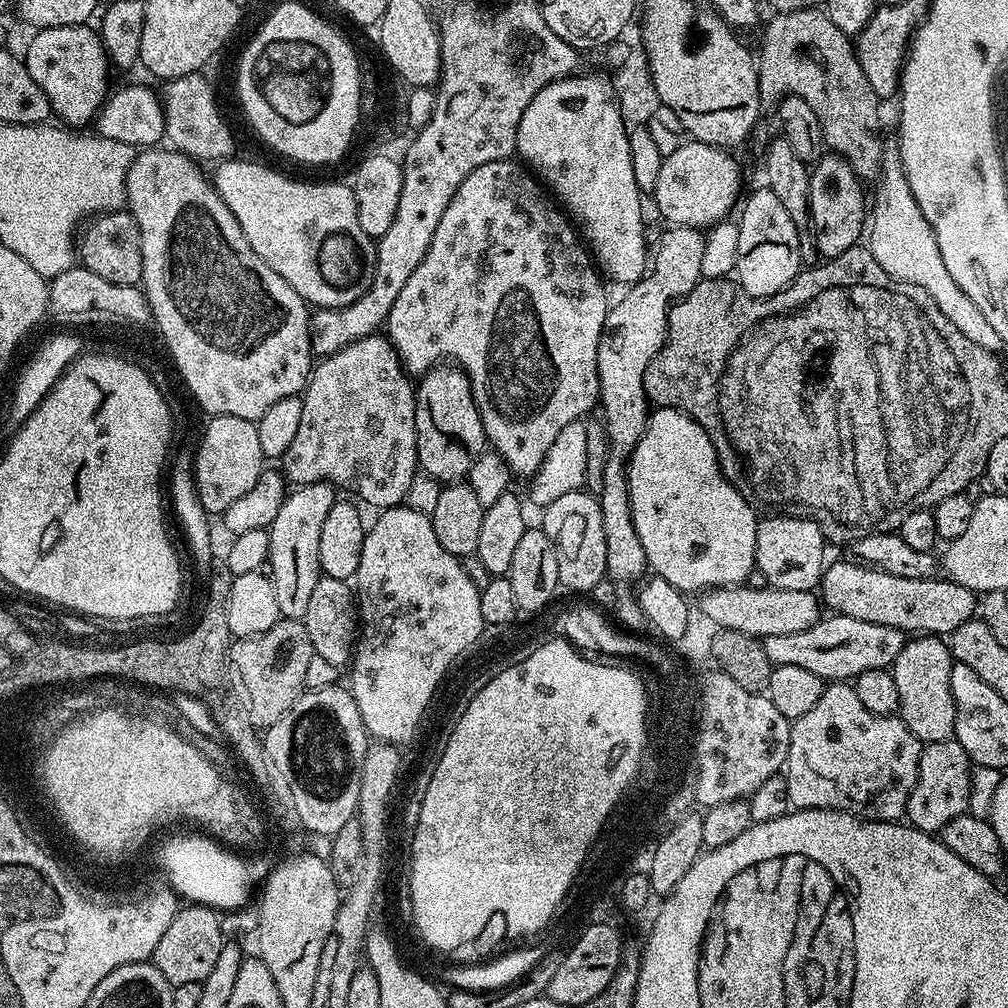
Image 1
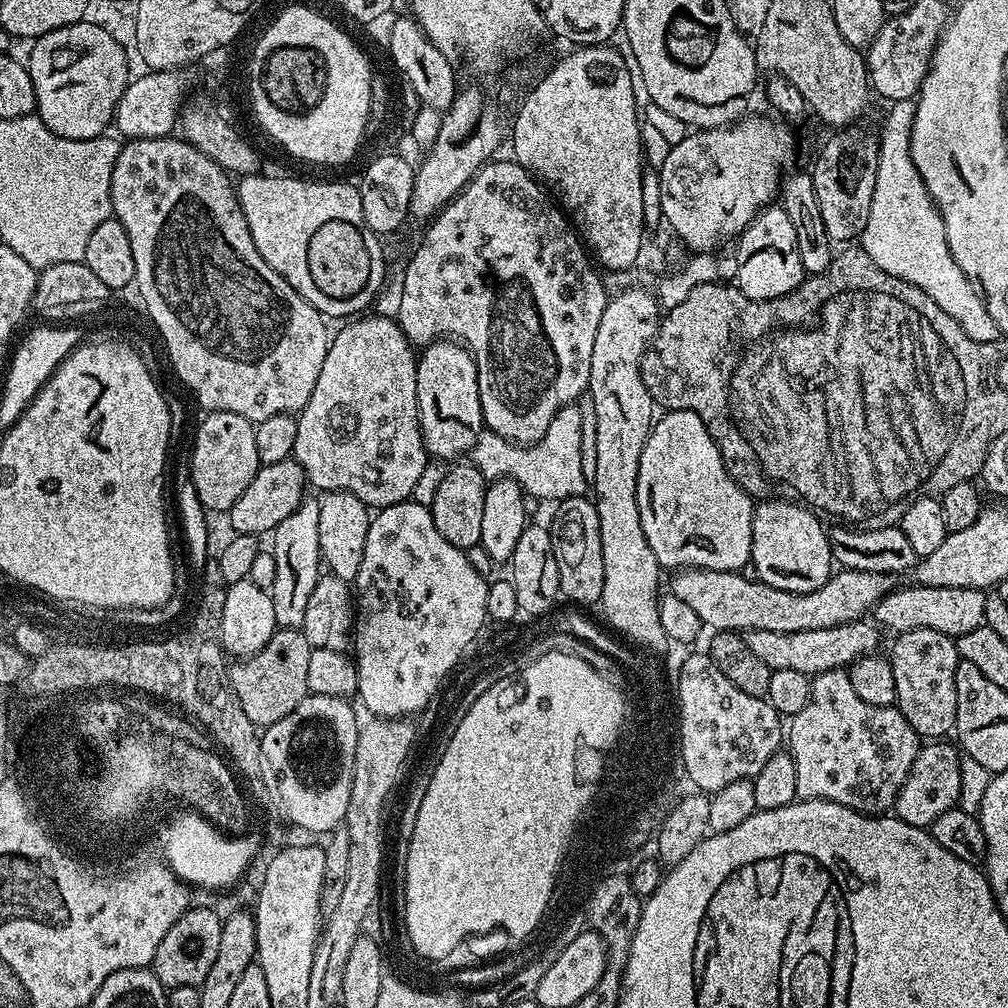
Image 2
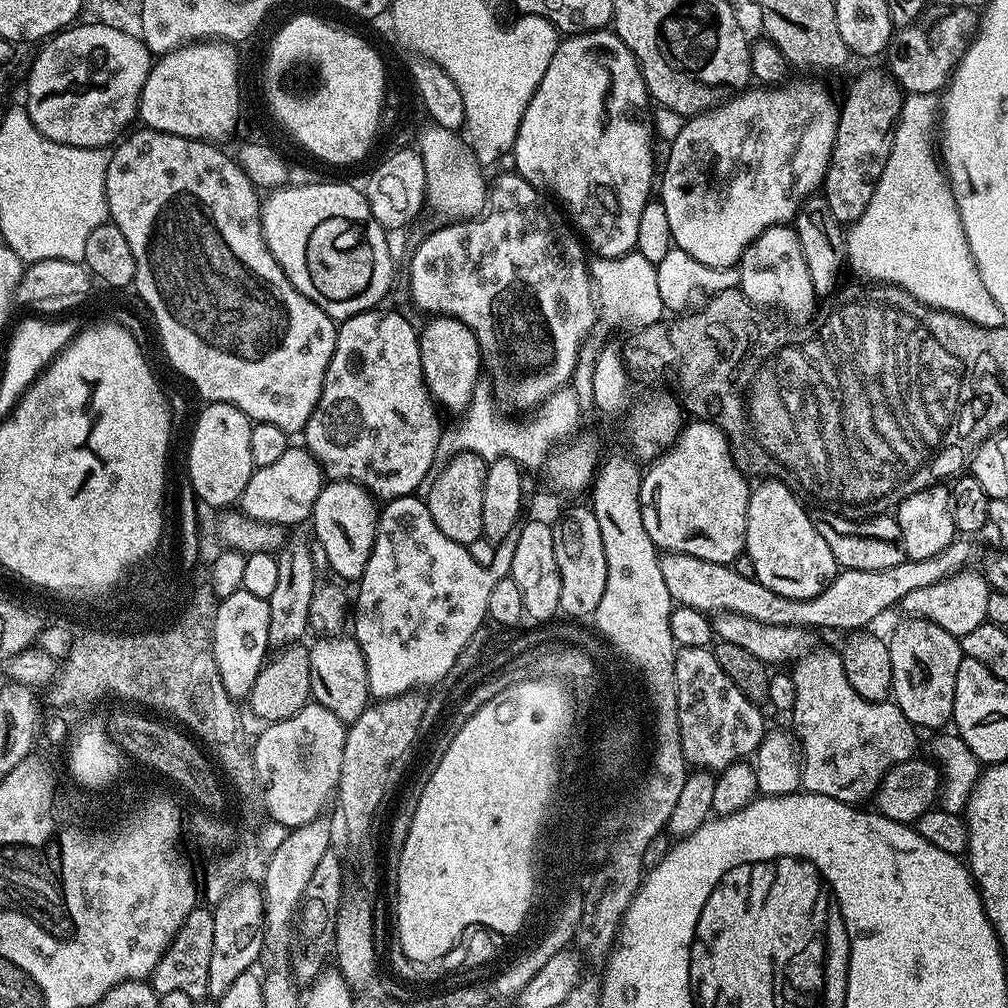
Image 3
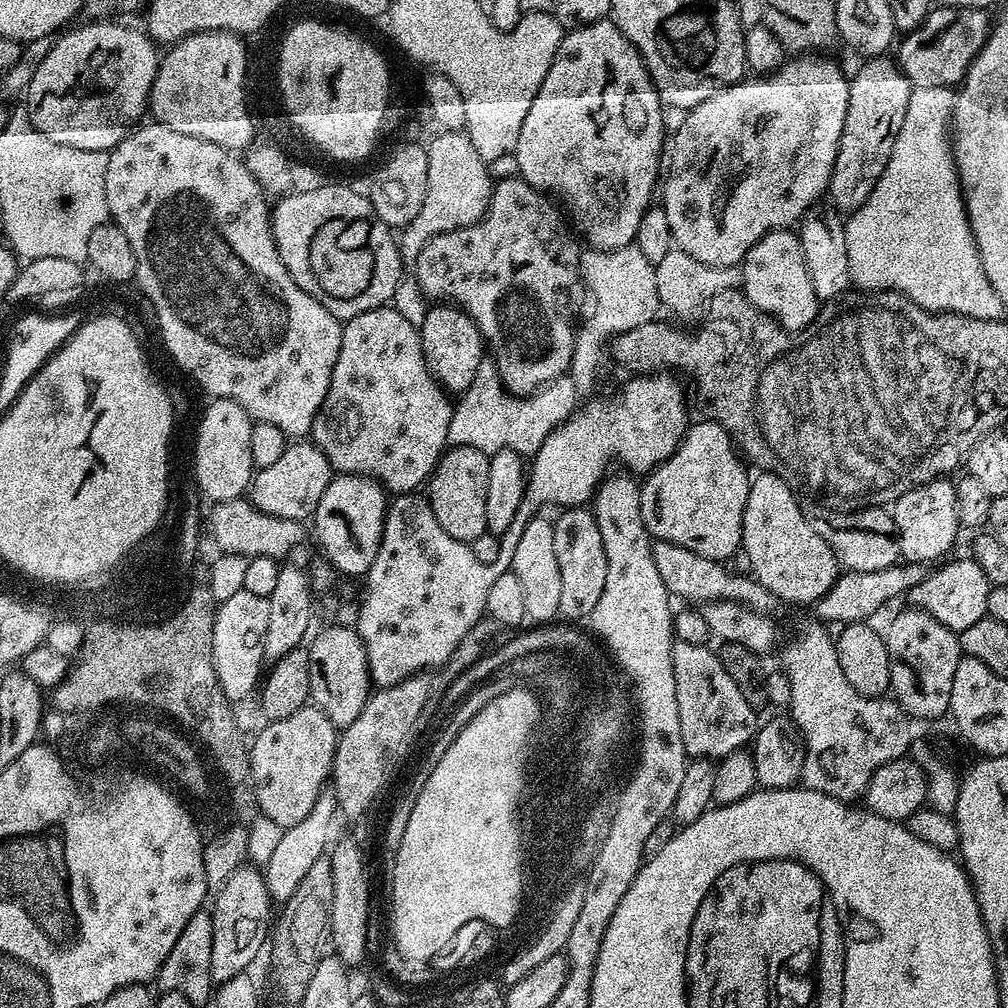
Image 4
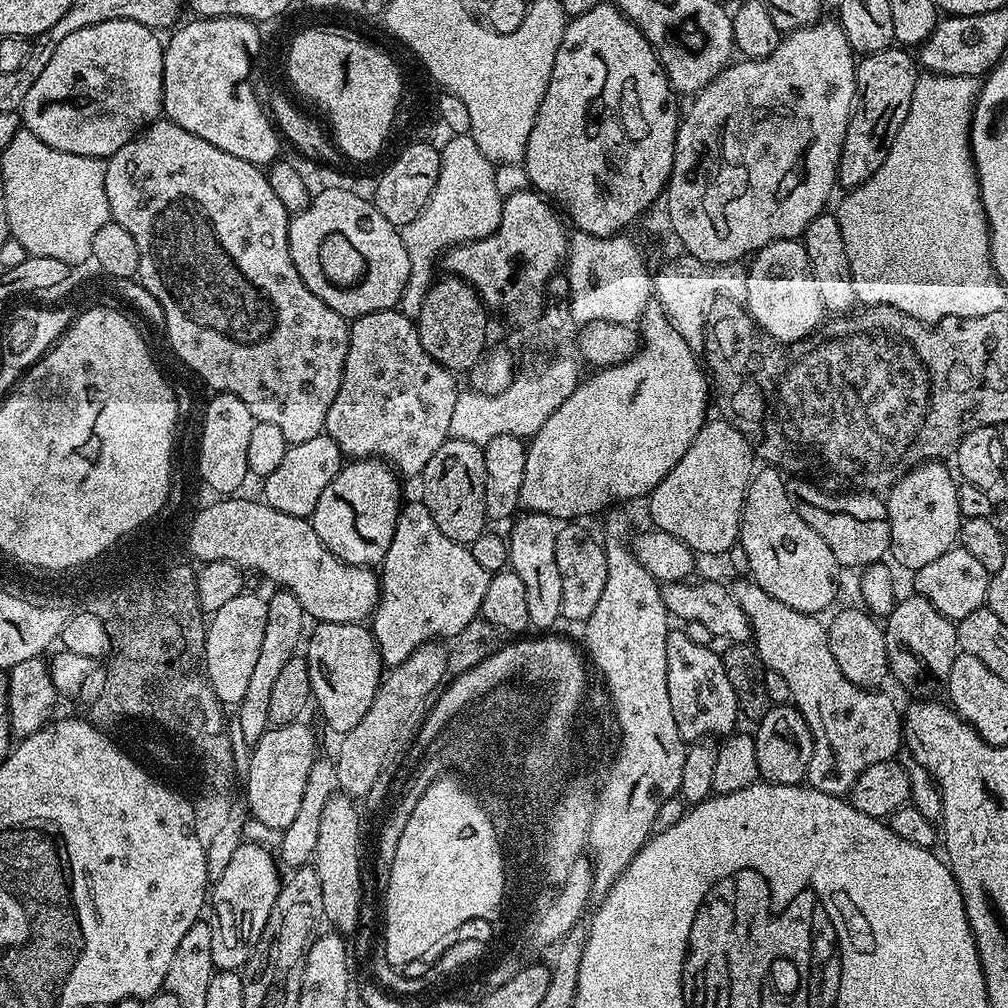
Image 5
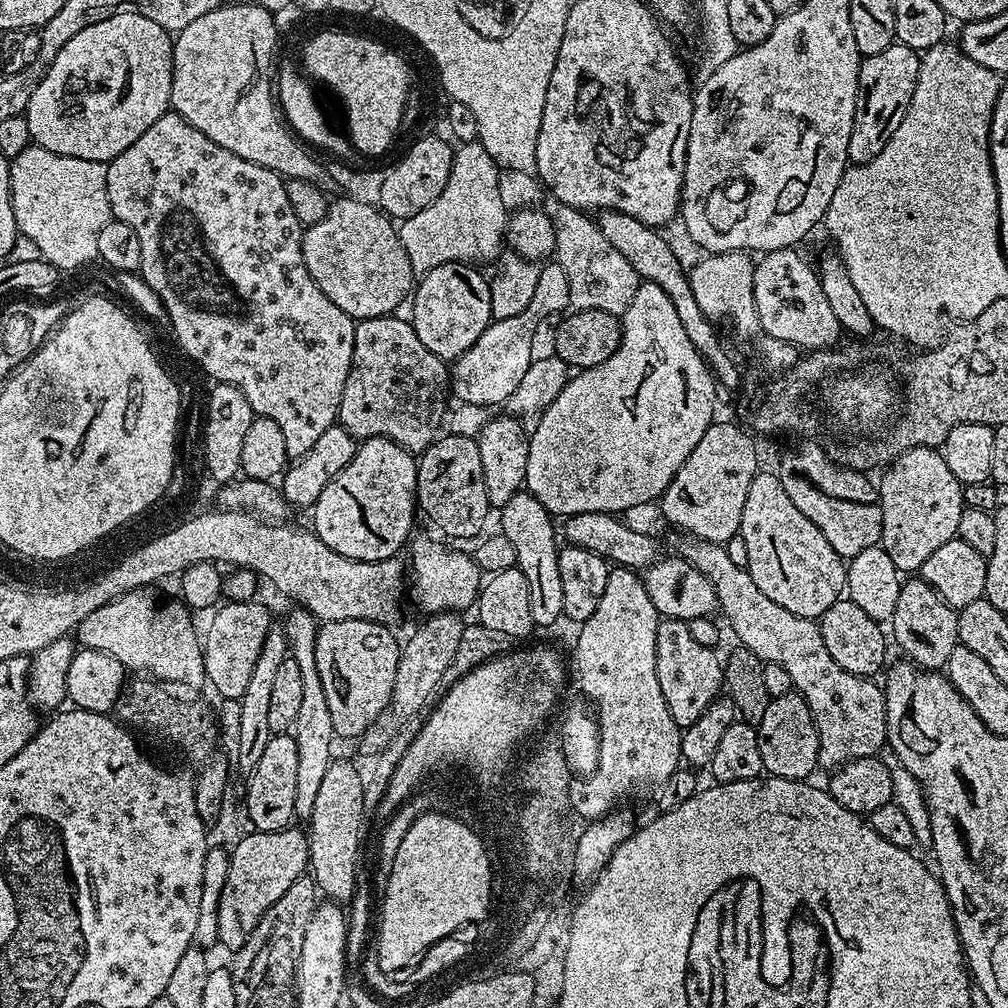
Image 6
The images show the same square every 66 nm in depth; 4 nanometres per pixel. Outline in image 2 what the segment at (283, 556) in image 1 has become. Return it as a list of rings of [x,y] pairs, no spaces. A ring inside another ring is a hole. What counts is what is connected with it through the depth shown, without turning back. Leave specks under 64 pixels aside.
[[[305,498],[292,514],[283,518],[275,531],[271,533],[272,545],[270,551],[274,556],[275,571],[274,582],[270,589],[272,601],[274,602],[274,618],[276,619],[277,629],[281,628],[298,628],[303,626],[303,618],[305,617],[306,602],[313,593],[315,584],[320,580],[322,575],[322,561],[320,559],[320,543],[318,542],[318,510],[320,509],[320,500],[314,498]]]

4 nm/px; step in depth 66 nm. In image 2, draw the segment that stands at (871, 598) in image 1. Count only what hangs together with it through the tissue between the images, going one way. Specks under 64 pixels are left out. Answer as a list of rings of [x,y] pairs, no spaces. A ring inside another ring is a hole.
[[[913,583],[912,588],[897,587],[895,592],[887,592],[874,609],[874,620],[877,625],[885,629],[893,628],[893,633],[909,632],[915,628],[938,630],[942,634],[953,638],[966,634],[970,630],[984,624],[984,597],[985,593],[979,588],[955,588],[954,586],[922,586]]]

